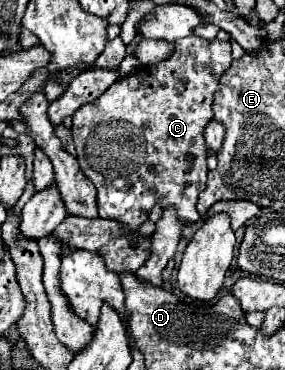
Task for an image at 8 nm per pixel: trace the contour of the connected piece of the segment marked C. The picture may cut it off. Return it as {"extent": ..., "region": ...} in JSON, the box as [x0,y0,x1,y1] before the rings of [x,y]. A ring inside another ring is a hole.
{"extent":[71,36,233,232],"region":[[[187,36],[187,38],[181,38],[177,44],[175,44],[175,52],[159,62],[159,64],[153,64],[153,66],[143,66],[143,70],[139,74],[131,74],[131,76],[123,76],[119,78],[115,84],[111,84],[95,102],[89,102],[85,106],[81,106],[75,114],[73,114],[73,126],[71,126],[71,134],[73,134],[73,140],[75,140],[75,148],[77,148],[77,160],[79,160],[79,166],[83,170],[83,174],[95,184],[97,188],[97,208],[99,208],[99,218],[107,218],[107,220],[115,220],[121,224],[121,228],[129,230],[129,232],[137,232],[141,228],[141,224],[149,218],[155,202],[161,204],[161,208],[175,208],[177,210],[177,220],[181,220],[183,224],[195,224],[197,220],[201,220],[195,204],[197,204],[197,198],[199,198],[199,192],[205,190],[205,182],[207,182],[207,146],[205,146],[205,138],[203,138],[203,130],[207,126],[209,120],[213,120],[213,94],[217,90],[217,84],[219,84],[219,78],[221,74],[231,66],[233,58],[231,58],[231,42],[219,42],[217,38],[215,40],[205,40],[205,38],[199,38],[199,36]]]}

